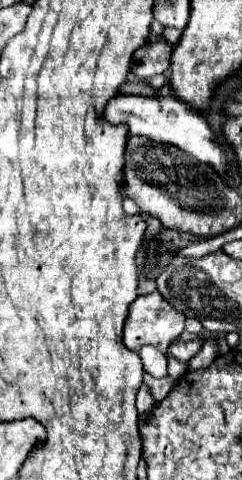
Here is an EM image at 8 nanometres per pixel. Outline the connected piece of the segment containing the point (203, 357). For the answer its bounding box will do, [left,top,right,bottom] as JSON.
[186,338,216,370]

